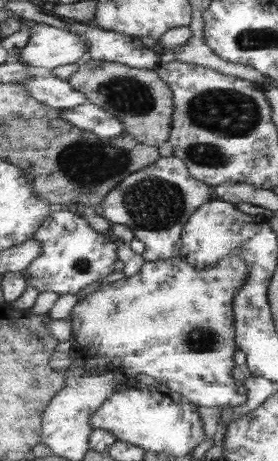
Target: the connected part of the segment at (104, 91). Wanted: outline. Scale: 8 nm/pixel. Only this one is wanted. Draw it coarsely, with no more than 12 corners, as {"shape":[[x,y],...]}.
{"shape":[[88,57],[68,81],[158,147],[174,94],[157,71]]}

